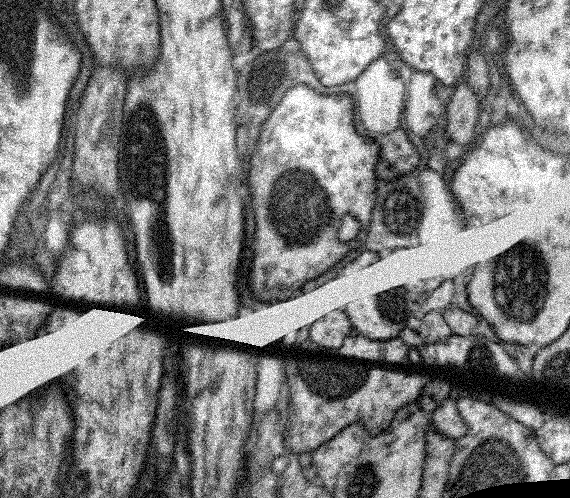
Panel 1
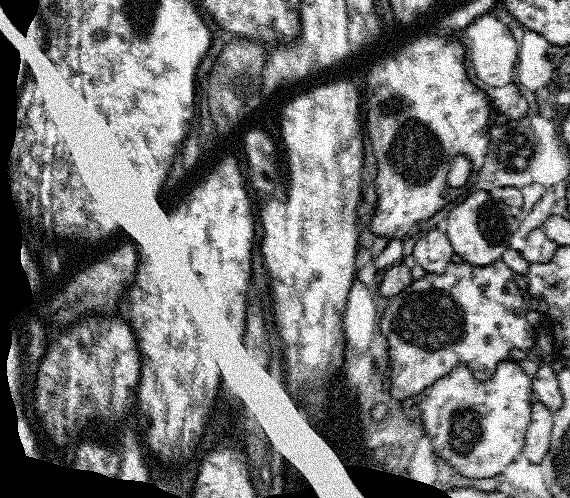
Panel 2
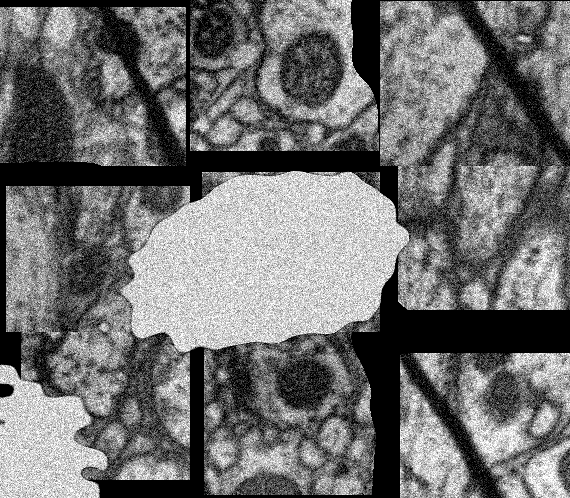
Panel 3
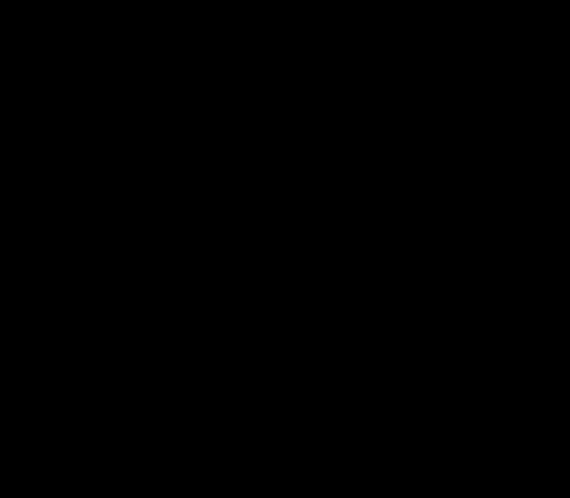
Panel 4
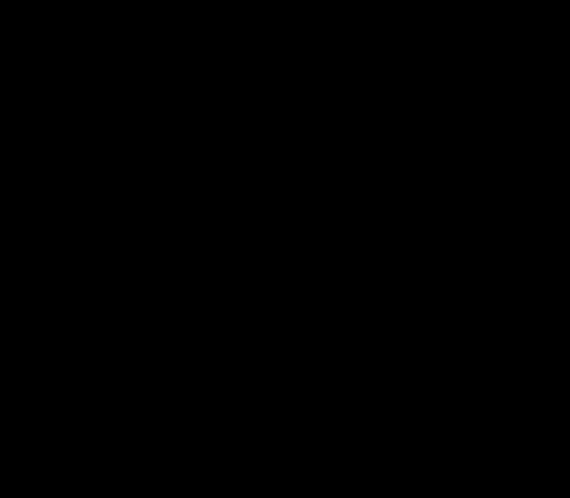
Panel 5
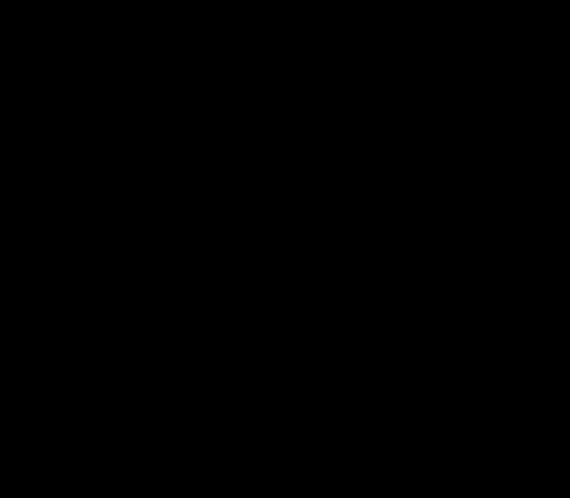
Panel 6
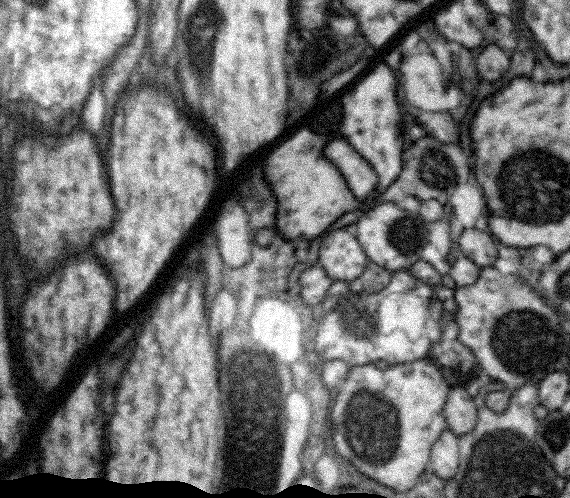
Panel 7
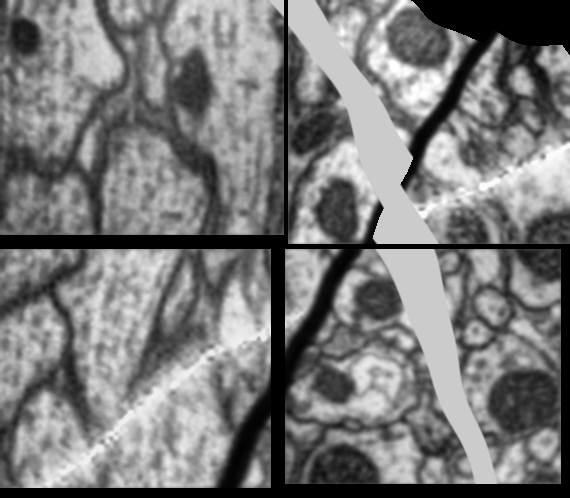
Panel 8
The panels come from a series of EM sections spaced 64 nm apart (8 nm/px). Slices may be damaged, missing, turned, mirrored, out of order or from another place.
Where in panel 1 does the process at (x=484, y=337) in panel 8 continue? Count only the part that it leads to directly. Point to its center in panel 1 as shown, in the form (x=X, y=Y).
(x=435, y=329)

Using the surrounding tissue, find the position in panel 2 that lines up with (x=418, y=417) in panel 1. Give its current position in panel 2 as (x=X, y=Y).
(x=518, y=382)

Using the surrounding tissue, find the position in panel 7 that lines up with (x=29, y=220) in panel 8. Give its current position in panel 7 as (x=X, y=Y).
(x=46, y=170)

